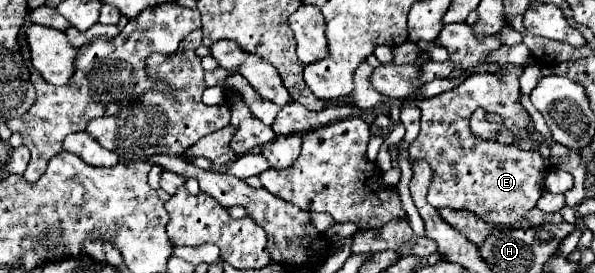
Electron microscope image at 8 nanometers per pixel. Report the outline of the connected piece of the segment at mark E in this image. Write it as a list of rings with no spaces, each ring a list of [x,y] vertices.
[[[503,66],[503,76],[471,74],[457,88],[437,94],[429,100],[405,102],[403,106],[421,108],[421,132],[409,146],[409,160],[425,160],[433,166],[435,176],[429,186],[429,204],[435,208],[469,210],[485,222],[515,224],[527,210],[535,208],[541,198],[539,176],[545,170],[545,160],[539,152],[519,150],[515,144],[503,146],[499,142],[477,140],[469,130],[469,118],[475,108],[497,112],[513,134],[521,134],[531,122],[529,112],[519,102],[519,78],[523,66]]]

